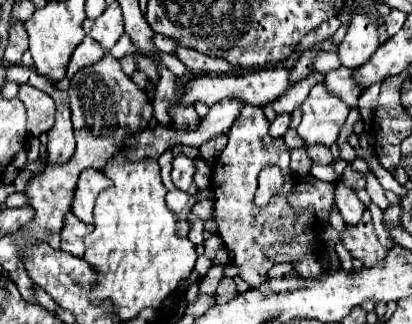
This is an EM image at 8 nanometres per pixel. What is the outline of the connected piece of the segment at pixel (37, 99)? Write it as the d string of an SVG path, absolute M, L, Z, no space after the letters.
M27 83L19 85L17 97L27 107L29 137L39 137L41 133L47 133L55 121L55 101L47 93L43 93Z

